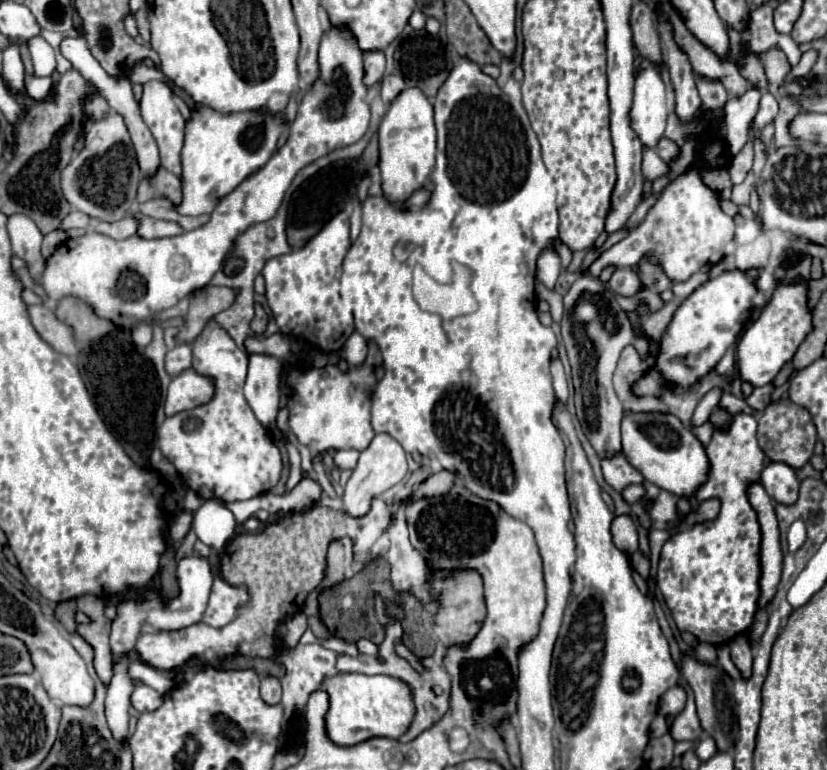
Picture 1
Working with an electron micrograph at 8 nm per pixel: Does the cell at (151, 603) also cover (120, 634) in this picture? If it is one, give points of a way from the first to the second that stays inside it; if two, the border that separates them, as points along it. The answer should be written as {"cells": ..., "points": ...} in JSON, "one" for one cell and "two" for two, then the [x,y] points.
{"cells":"one","points":[[119,623]]}

